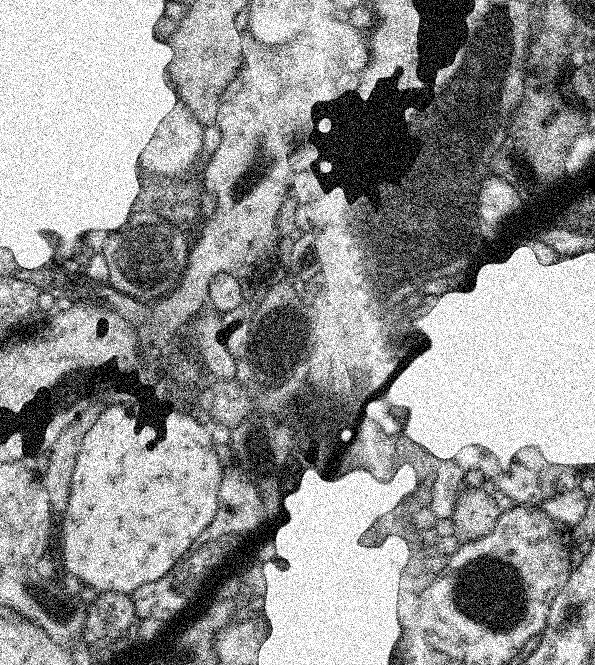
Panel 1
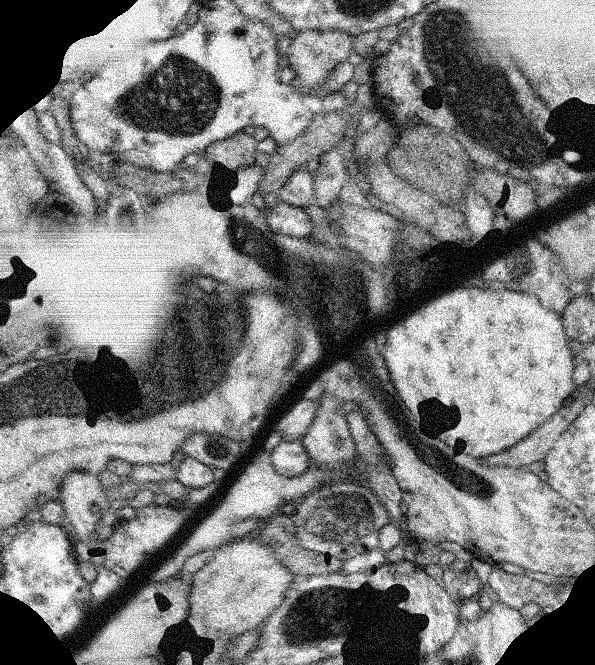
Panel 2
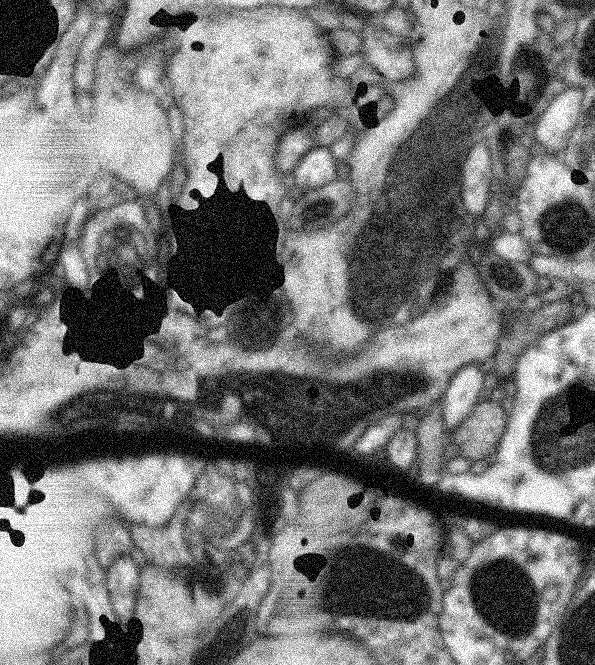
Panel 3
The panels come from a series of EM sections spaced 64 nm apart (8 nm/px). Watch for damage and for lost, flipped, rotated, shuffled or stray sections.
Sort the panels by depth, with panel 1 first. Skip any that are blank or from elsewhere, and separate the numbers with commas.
1, 2, 3

